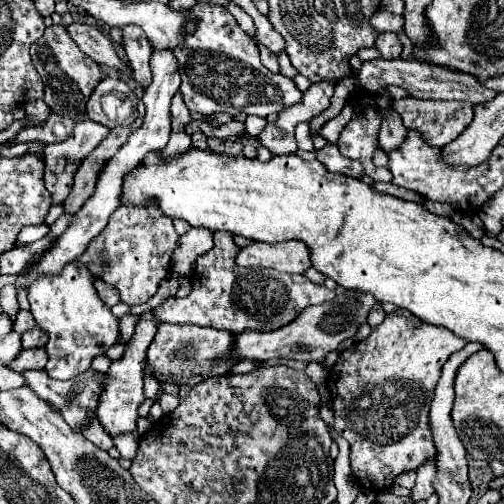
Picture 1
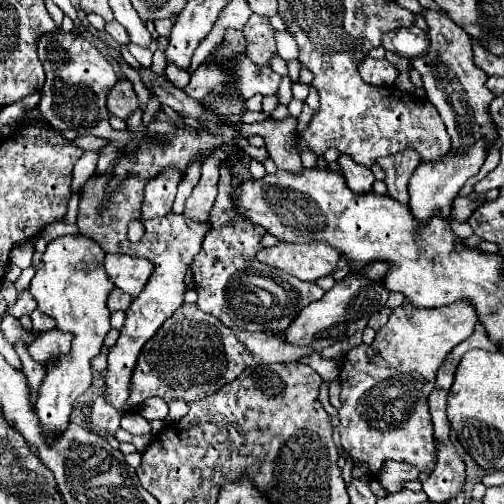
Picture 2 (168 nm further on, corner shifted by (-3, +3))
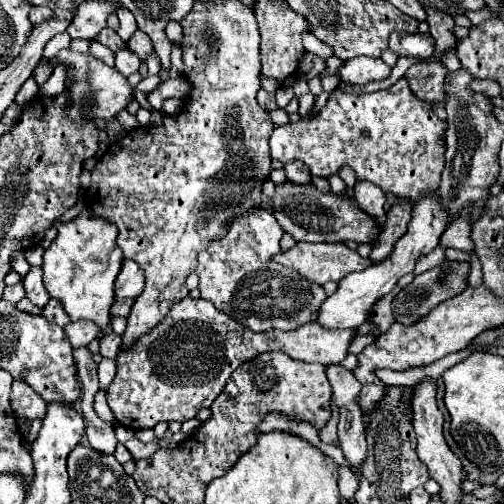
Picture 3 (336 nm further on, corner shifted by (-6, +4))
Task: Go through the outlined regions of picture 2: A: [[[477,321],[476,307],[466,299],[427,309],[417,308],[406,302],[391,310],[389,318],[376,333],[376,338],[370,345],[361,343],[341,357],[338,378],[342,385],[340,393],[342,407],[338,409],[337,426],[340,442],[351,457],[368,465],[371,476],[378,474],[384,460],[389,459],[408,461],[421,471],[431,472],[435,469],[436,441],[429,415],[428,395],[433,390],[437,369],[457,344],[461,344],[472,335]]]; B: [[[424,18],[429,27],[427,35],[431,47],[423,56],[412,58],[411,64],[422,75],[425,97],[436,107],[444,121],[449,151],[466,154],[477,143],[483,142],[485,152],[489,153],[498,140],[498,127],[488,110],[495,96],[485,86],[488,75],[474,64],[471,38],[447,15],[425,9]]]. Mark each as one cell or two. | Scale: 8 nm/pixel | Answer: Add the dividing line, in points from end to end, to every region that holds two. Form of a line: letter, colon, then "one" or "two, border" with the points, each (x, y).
A: one
B: one

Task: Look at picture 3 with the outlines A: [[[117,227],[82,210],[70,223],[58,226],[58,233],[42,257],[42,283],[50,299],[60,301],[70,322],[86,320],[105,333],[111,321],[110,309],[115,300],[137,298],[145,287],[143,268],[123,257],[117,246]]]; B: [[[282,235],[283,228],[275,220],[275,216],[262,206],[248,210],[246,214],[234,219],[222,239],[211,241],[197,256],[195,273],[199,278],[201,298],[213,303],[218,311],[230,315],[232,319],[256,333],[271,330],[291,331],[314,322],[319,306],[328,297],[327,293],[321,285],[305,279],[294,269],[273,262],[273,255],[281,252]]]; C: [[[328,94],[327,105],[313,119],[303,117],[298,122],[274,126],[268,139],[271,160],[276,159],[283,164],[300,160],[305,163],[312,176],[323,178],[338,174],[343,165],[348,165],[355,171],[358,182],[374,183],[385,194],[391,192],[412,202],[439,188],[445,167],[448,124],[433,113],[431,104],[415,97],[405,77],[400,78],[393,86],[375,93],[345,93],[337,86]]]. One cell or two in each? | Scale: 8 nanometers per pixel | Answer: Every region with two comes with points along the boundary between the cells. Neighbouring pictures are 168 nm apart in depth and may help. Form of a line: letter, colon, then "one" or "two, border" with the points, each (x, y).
A: two, border (124, 258), (121, 261), (121, 266), (113, 285), (114, 297), (116, 299)
B: one
C: one

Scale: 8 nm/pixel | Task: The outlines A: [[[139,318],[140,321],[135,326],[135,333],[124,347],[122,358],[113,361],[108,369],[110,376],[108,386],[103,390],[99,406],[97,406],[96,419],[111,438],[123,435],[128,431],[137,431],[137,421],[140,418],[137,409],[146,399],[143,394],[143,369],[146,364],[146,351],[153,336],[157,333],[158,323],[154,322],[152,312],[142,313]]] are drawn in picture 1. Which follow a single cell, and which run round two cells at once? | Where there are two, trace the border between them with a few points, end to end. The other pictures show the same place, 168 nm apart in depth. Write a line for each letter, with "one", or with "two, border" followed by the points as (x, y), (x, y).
A: one

